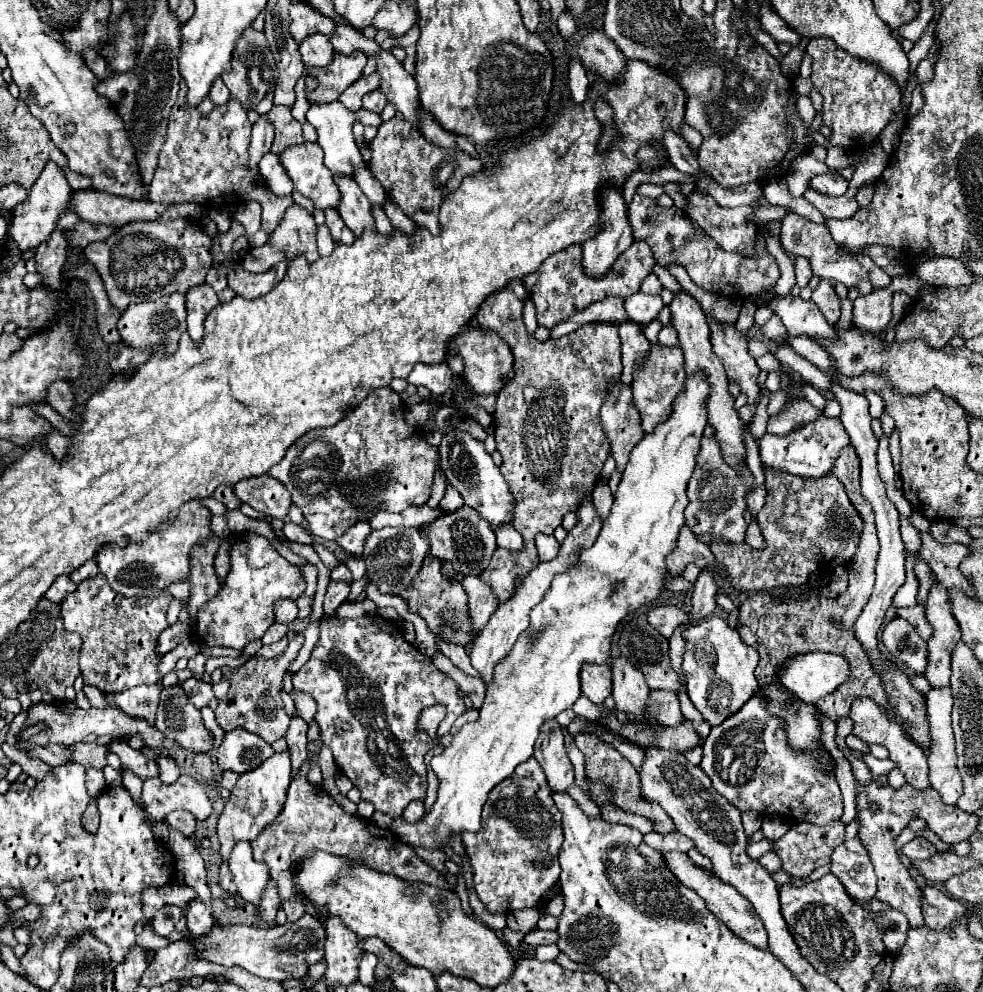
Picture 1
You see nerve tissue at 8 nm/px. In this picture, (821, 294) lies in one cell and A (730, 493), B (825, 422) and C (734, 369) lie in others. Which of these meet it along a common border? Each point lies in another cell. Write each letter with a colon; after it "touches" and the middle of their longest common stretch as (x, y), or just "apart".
A: apart
B: apart
C: apart

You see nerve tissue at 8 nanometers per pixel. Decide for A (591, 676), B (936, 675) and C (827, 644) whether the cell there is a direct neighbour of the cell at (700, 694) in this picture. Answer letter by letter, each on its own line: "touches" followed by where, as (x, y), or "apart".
A: apart
B: apart
C: touches (755, 650)

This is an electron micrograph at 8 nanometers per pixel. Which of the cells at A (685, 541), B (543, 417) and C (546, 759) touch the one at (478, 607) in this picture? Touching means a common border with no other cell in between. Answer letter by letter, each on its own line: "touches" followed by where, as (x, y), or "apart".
A: apart
B: touches (489, 587)
C: apart

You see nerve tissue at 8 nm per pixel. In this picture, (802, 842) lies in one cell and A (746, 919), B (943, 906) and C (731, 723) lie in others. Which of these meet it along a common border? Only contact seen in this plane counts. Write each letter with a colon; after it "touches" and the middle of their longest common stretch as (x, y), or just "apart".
A: apart
B: apart
C: touches (815, 823)

